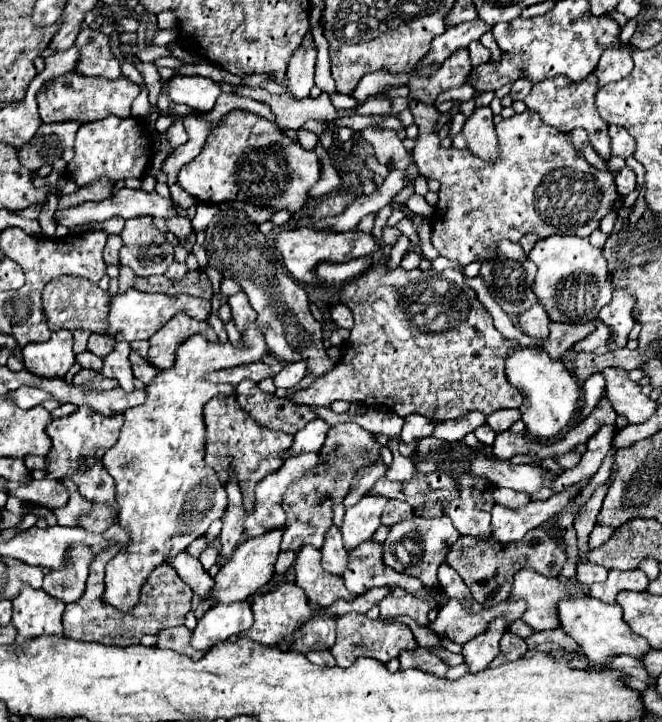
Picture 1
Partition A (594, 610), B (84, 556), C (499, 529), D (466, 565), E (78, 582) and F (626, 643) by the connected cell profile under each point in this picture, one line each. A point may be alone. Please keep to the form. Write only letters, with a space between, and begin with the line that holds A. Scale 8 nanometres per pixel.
A F
B E
C
D

